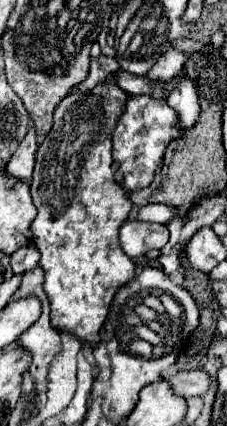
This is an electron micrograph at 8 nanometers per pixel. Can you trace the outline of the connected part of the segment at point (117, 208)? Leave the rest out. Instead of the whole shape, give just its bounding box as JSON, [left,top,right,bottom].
[31,79,135,347]

